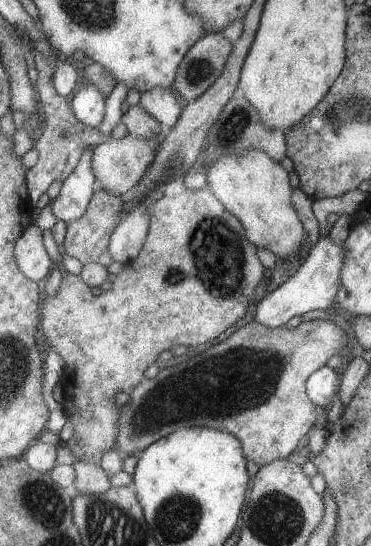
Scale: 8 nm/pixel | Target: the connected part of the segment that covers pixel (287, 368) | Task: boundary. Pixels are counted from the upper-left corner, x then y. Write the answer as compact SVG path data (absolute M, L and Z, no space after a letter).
M315 319L309 321L301 321L297 326L293 328L277 327L277 328L265 328L255 321L243 325L235 332L231 333L225 340L219 342L217 345L211 346L202 353L198 353L199 356L193 358L193 354L190 355L191 360L189 362L183 362L178 364L177 360L173 363L166 363L161 365L160 372L152 380L143 379L138 384L137 388L134 388L133 392L130 392L129 402L122 406L120 411L120 431L118 436L117 451L120 451L125 456L135 455L139 456L146 448L149 448L151 444L155 444L157 440L162 439L164 436L175 432L176 430L185 427L211 427L219 431L225 431L235 435L242 444L242 452L247 460L253 460L258 466L265 466L267 463L271 463L274 460L286 459L289 453L297 446L300 438L313 426L315 422L315 415L318 412L317 407L309 400L306 393L306 380L311 374L318 370L319 367L325 365L325 362L333 355L339 354L339 352L345 348L345 335L346 332L342 331L339 326L335 325L328 319Z

